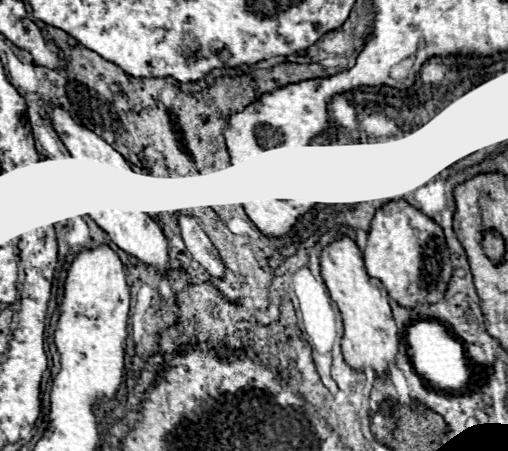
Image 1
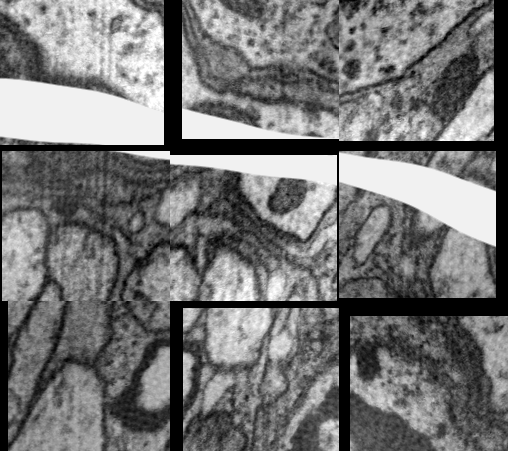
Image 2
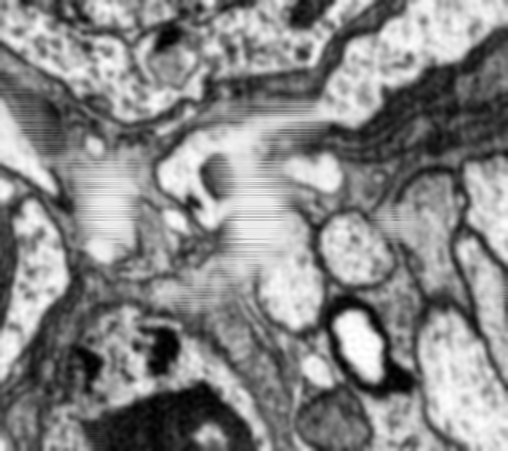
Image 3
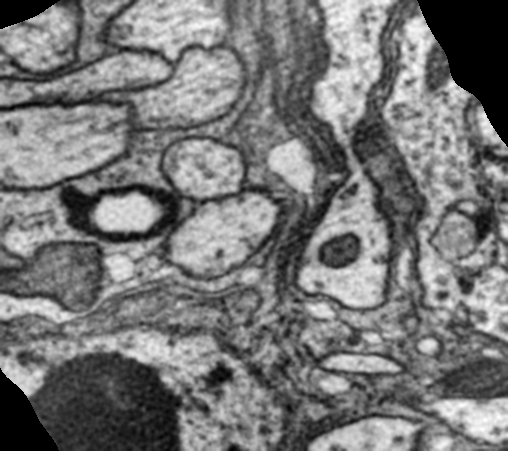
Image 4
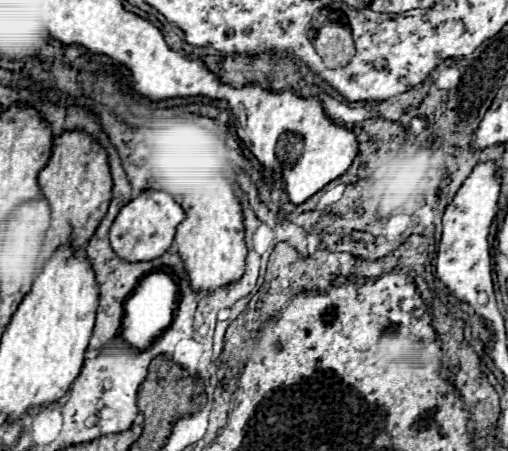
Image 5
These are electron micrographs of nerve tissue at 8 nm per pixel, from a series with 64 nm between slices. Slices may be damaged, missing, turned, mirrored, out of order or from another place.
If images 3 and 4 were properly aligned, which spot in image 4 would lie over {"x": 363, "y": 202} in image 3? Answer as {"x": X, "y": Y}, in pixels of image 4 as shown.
{"x": 236, "y": 139}

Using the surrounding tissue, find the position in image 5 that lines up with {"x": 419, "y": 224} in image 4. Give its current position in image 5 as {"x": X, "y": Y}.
{"x": 305, "y": 74}

